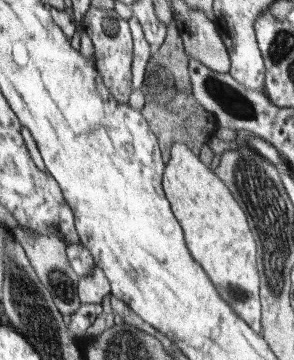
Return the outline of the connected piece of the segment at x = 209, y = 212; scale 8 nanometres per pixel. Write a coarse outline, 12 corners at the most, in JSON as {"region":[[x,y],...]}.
{"region":[[185,144],[163,191],[188,248],[261,333],[251,234],[229,188]]}

